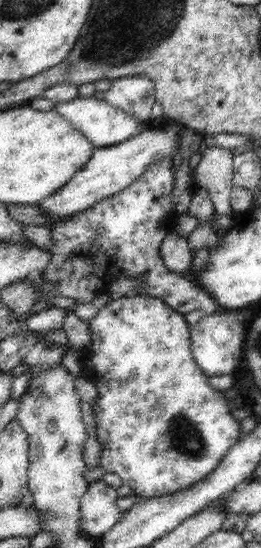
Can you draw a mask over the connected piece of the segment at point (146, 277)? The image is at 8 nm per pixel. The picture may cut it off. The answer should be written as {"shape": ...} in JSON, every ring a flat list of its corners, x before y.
{"shape":[[178,135,178,148,172,150,172,154,164,160,152,162,146,172,136,178,128,188,92,204,90,208,76,212,74,215,58,224,51,231,55,247,48,251,50,253,50,264,46,270,42,270,40,275,45,280,53,280,57,286,57,296,75,298,77,305,86,304,93,301,96,297,109,292,108,285,114,278,143,278,143,283,139,287,146,290,144,296,152,296,168,304,176,312,184,315,191,311,199,311,203,315,216,315,224,312,218,304,210,297,202,287,194,284,194,280,182,277,180,273,170,272,165,266,160,256,160,245,169,232,176,230,178,215,172,205,172,188,174,177,172,176,172,158,179,151,181,136]]}

